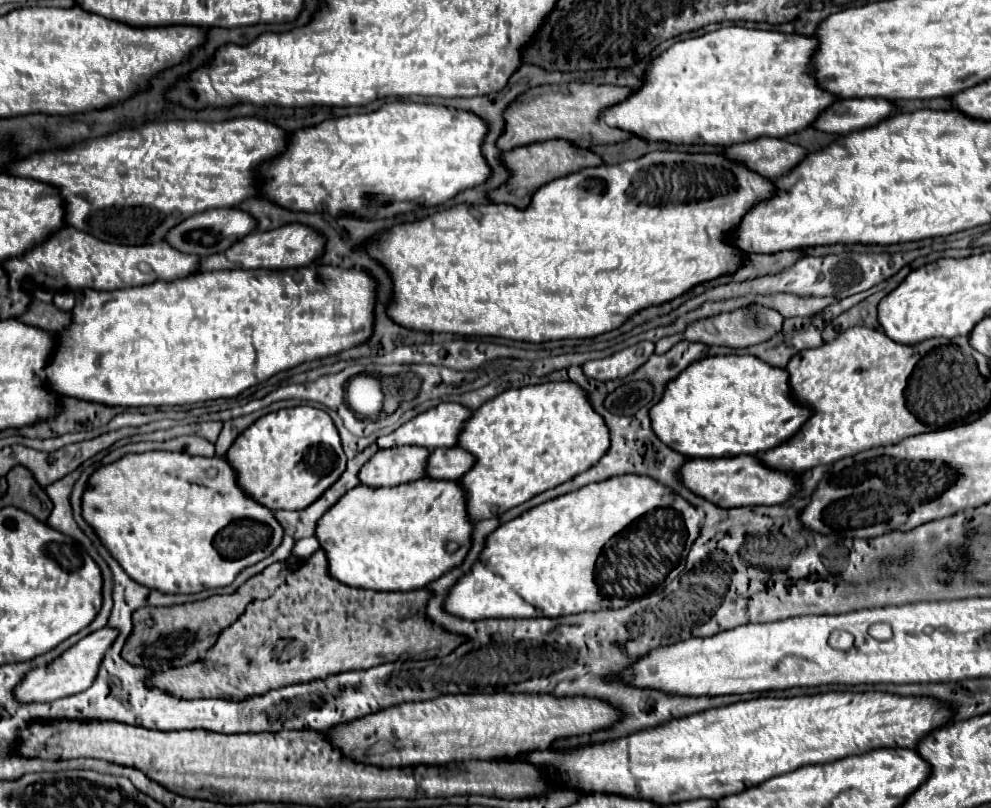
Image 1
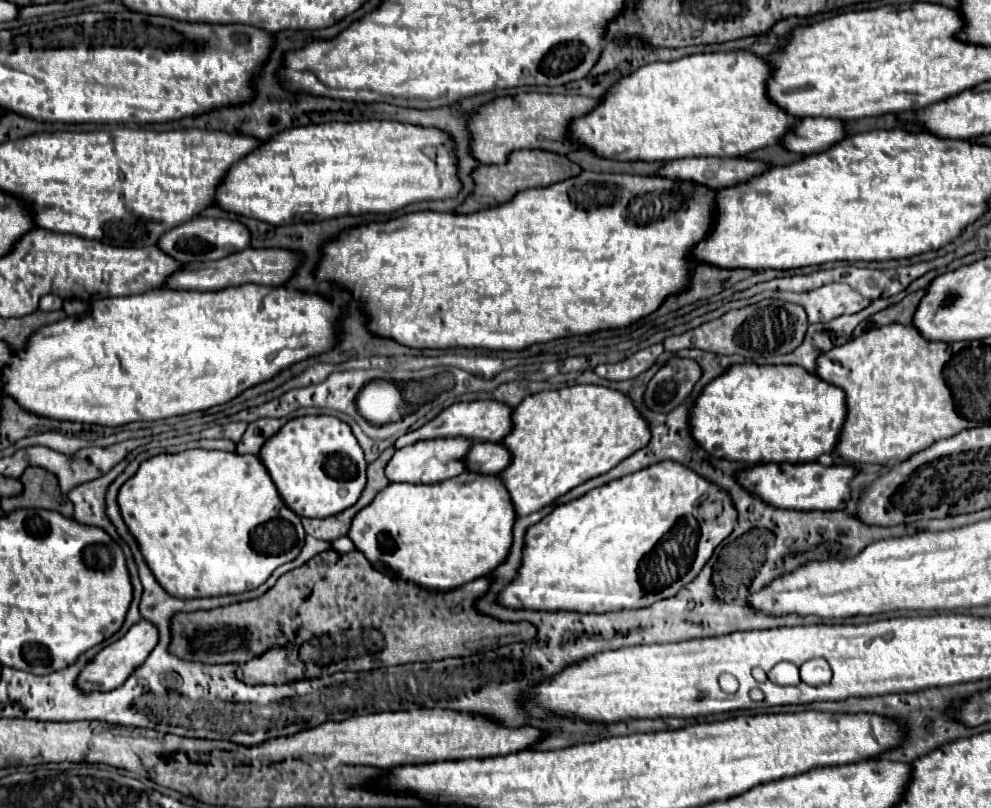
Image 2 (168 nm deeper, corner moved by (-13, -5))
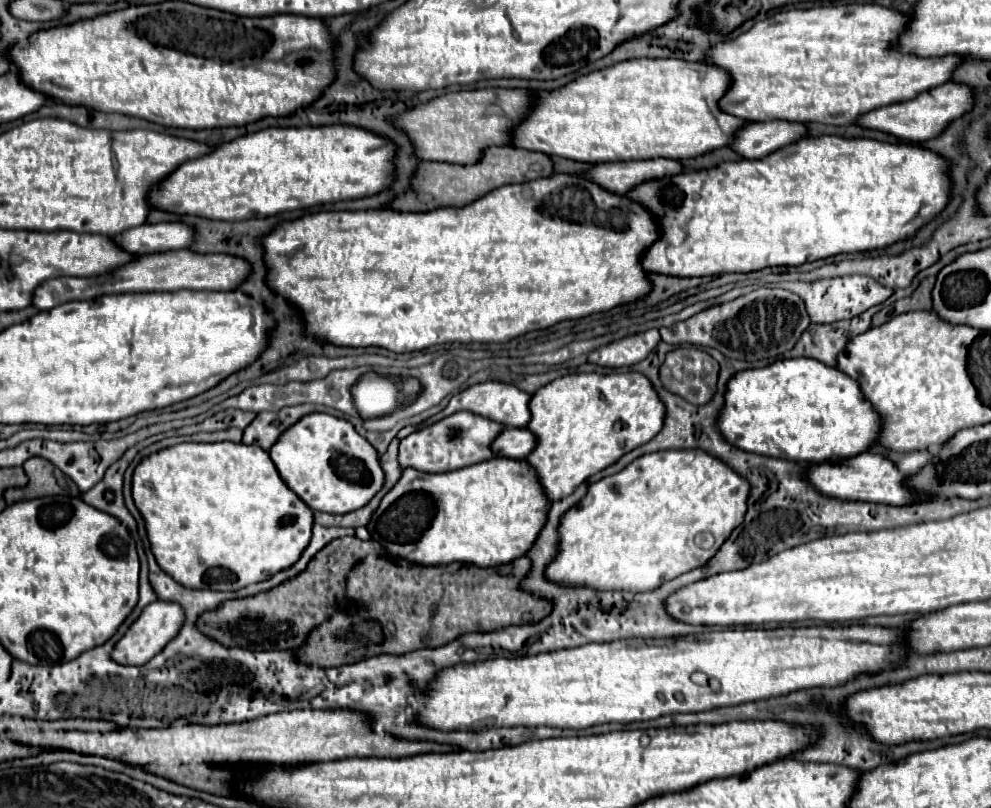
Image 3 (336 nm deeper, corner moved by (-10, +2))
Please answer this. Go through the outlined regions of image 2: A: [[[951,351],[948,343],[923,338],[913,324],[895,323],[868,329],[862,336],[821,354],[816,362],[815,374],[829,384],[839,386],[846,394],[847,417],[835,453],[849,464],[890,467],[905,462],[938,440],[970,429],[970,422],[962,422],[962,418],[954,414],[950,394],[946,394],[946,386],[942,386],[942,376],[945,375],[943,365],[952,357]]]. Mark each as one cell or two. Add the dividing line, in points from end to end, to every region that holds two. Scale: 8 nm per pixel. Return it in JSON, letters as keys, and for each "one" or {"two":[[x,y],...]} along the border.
{"A":"one"}

